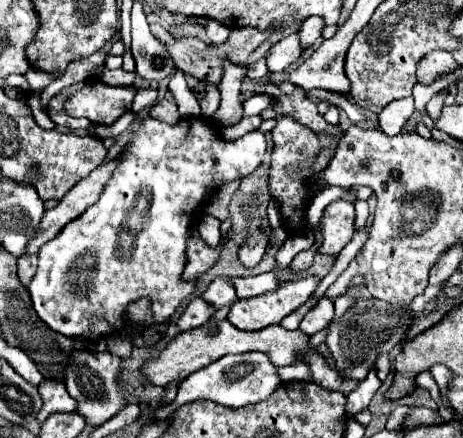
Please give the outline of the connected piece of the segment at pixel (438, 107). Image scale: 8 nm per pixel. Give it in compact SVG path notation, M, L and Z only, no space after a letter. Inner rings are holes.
M436 94L436 96L434 96L430 102L428 102L426 112L428 112L428 116L430 116L432 120L436 120L436 118L442 114L442 102L444 102L444 98L446 98L446 96Z

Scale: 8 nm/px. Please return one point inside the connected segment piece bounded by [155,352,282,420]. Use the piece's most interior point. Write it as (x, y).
(236, 380)

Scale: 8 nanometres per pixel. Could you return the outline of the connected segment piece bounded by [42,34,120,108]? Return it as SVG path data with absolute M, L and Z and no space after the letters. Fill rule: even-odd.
M116 34L114 40L108 42L108 46L106 46L104 50L100 50L100 54L92 54L92 56L80 60L80 62L74 62L72 66L68 66L68 70L66 70L66 74L64 74L62 78L50 82L50 84L46 86L46 90L42 92L42 108L46 108L48 102L50 102L50 98L56 96L62 88L66 88L66 86L70 86L70 84L74 84L74 82L80 82L80 80L92 78L94 74L98 74L100 68L102 68L104 58L106 58L106 52L110 50L110 46L112 46L118 38L120 38L120 34Z

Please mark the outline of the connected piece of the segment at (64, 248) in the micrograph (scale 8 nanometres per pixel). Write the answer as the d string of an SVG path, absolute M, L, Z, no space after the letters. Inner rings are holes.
M152 116L144 118L122 148L120 164L104 184L98 202L68 222L54 240L40 248L40 264L28 288L36 314L54 332L68 338L88 340L98 340L102 336L126 330L130 324L128 306L140 298L150 302L152 324L170 320L178 306L196 288L196 280L182 280L186 264L186 240L194 222L198 222L202 216L202 210L210 202L212 194L224 184L252 174L260 166L264 152L266 140L262 132L248 132L230 142L218 134L218 124L212 118L182 118L174 126ZM72 270L84 270L84 286L78 286L70 278Z

